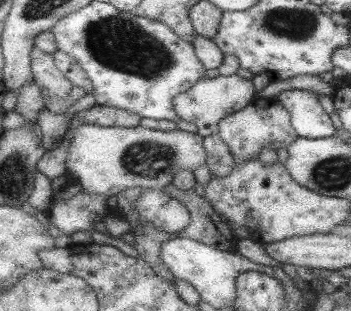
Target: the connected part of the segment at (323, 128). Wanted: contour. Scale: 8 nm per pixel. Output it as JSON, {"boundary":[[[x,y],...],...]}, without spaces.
{"boundary":[[[283,90],[276,100],[291,113],[295,132],[305,138],[327,138],[335,134],[331,116],[321,107],[317,96],[307,90]]]}

